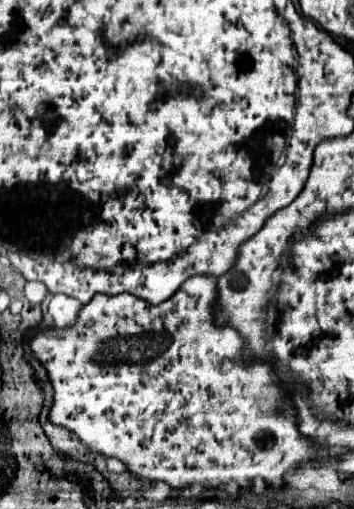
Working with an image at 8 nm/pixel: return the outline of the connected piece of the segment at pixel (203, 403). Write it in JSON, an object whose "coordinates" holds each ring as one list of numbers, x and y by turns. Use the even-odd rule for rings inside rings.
{"coordinates":[[189,278,187,282,183,282,183,286,163,304,149,304,137,296,131,294,117,294,117,296,105,296,105,294,97,294,89,304,85,304,79,312,79,318,75,322,73,328,65,328,65,330,45,330,39,332,35,338,29,340,33,354,41,360,41,364,47,368,49,372,49,380,55,388,55,400,49,412,49,420,57,426,63,426,67,430,71,430,73,434,79,436,81,442,93,446,99,454,105,456,115,456,119,460,123,460,131,474,141,478,141,480,163,480,173,488,185,488,189,484,203,484,205,488,218,488,231,480,239,482,239,488,247,491,252,488,253,476,263,476,265,482,269,486,273,486,275,490,285,486,283,482,283,474,291,468,299,468,303,460,313,460,315,458,315,448,313,444,303,438,297,430,295,424,296,408,289,402,285,396,283,389,279,386,279,379,269,363,253,362,250,365,245,364,241,354,241,344,243,338,233,330,233,328,219,328,213,324,213,300,217,296,217,286,215,286,215,278],[223,358,231,358,235,360,235,368,229,374,221,374,221,360]]}

